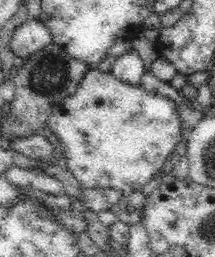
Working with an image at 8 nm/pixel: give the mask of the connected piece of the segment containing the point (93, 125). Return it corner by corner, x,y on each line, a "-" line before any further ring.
89,68
86,74
82,76
82,80
78,82
76,92
69,96
64,102
54,107
53,113
48,117
46,126
62,141
64,144
65,156
67,158
68,170
76,177
76,180
83,187
88,188
113,188
123,192
124,196
132,194
134,190
141,190
142,186
152,178
152,175
167,167
167,158
176,150
176,144
182,138
182,122
176,104
170,98
155,93
154,91
147,92
140,85
128,84
124,81
119,81
111,72
102,72
98,68

